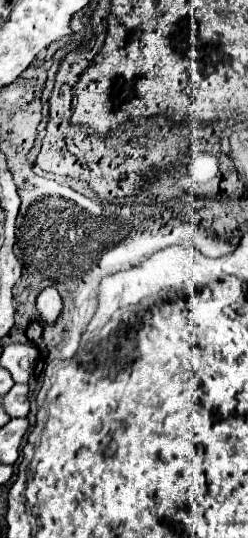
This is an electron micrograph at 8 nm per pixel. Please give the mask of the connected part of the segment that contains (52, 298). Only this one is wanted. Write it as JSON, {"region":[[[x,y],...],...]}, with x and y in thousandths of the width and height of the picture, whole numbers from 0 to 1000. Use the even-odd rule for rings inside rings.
{"region":[[[181,533],[149,552],[149,578],[181,604],[214,604],[246,582],[246,552],[222,533]]]}

